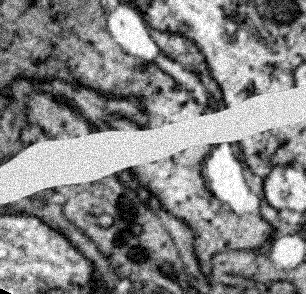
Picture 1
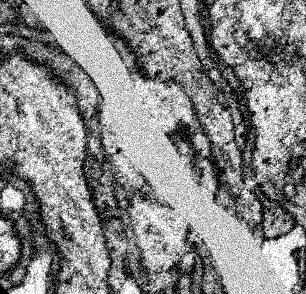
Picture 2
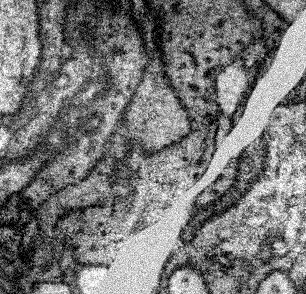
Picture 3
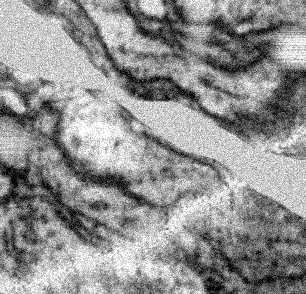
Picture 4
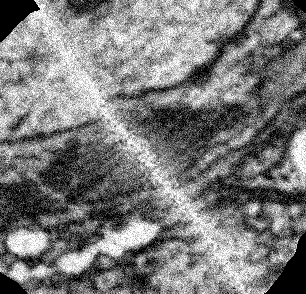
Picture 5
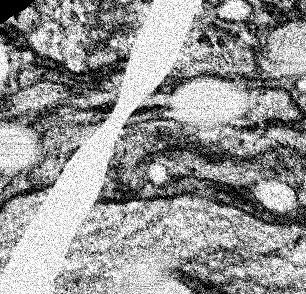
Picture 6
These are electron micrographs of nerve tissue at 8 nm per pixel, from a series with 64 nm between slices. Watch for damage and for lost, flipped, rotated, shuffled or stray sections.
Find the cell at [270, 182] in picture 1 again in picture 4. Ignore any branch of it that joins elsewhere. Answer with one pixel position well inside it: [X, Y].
[1, 189]

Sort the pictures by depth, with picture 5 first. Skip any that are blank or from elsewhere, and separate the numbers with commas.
5, 6, 2, 4, 3, 1

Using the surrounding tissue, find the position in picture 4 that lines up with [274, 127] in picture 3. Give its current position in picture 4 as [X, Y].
[178, 275]

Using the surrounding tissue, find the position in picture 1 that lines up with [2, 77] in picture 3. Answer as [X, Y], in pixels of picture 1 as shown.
[47, 268]

